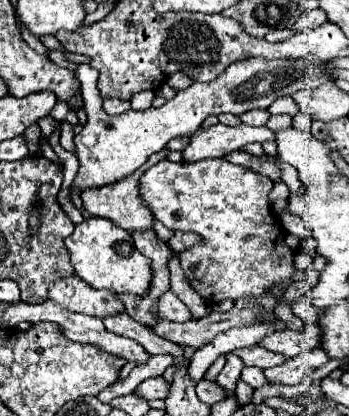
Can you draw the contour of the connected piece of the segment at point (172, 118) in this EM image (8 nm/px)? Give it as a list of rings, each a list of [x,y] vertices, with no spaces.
[[[247,58],[231,64],[219,78],[213,82],[193,82],[189,88],[179,90],[175,98],[165,102],[161,108],[147,108],[143,112],[129,110],[123,116],[109,116],[99,106],[99,90],[97,78],[99,72],[89,64],[77,64],[75,76],[81,84],[83,106],[87,112],[87,124],[75,136],[75,156],[79,160],[79,170],[75,182],[69,188],[71,192],[85,192],[89,188],[103,188],[105,184],[113,184],[123,176],[131,176],[145,160],[163,150],[169,140],[177,136],[191,136],[201,128],[207,116],[219,116],[221,112],[243,114],[255,108],[267,108],[279,96],[293,96],[305,88],[317,88],[327,82],[329,72],[321,72],[319,66],[323,62],[315,60],[261,60]]]

